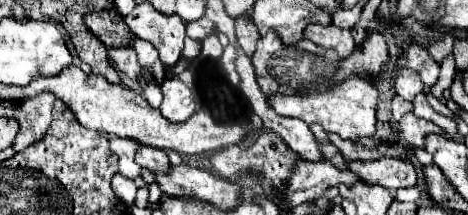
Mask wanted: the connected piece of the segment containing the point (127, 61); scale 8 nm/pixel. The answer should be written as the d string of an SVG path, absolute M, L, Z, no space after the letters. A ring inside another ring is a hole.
M113 48L109 50L109 58L113 60L113 66L127 78L133 78L135 72L139 72L139 58L131 48Z

